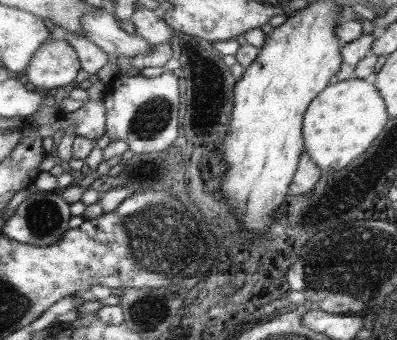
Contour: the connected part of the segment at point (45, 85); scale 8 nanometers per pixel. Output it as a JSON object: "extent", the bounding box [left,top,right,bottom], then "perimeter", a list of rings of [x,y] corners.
{"extent":[24,37,81,92],"perimeter":[[[51,37],[35,51],[24,80],[37,90],[53,92],[60,86],[71,84],[79,74],[81,65],[77,51],[70,42]]]}

